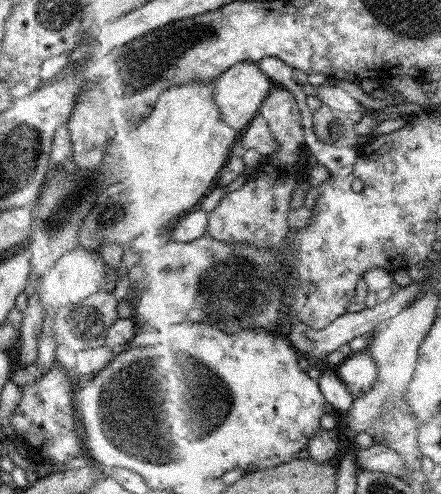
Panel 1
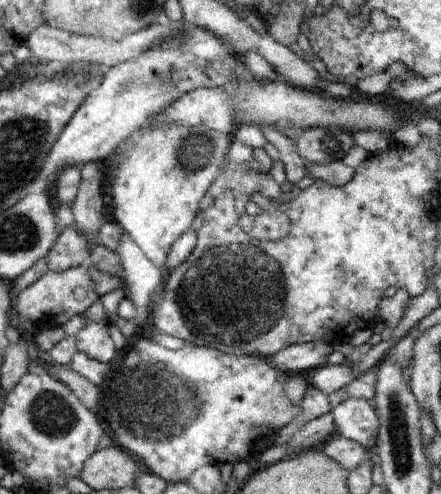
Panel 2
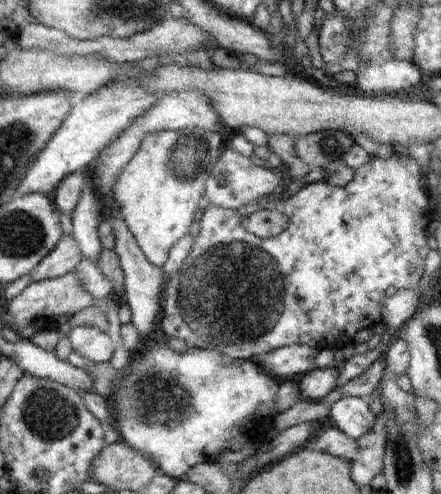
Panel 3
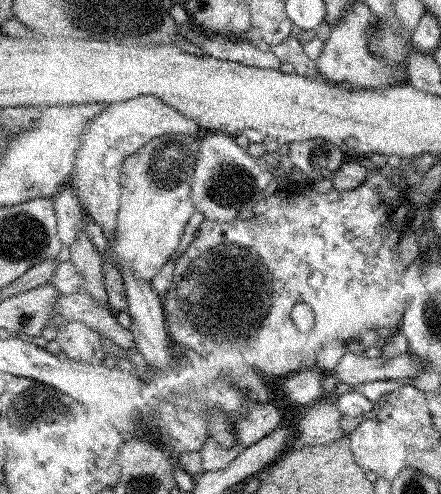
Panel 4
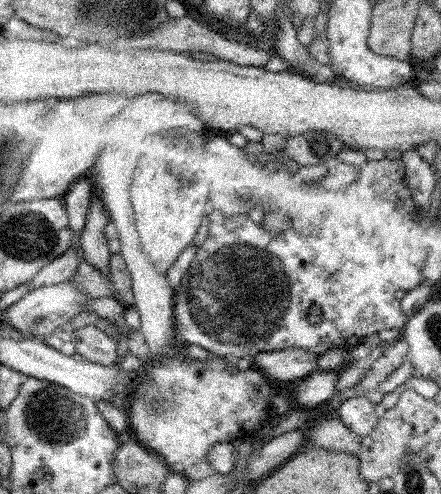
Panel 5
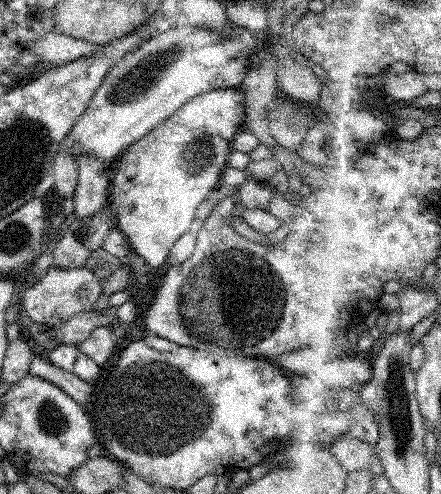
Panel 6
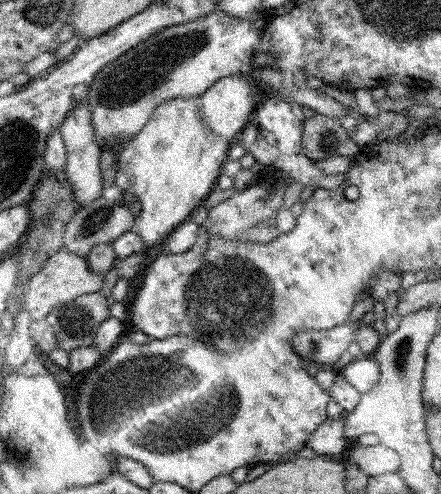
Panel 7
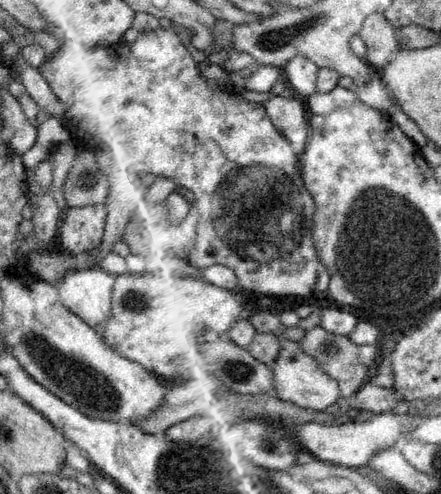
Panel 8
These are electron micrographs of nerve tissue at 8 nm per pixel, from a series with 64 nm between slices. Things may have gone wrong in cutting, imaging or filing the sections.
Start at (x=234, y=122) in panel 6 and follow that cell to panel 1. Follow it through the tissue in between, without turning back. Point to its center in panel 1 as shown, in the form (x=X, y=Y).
(x=239, y=93)

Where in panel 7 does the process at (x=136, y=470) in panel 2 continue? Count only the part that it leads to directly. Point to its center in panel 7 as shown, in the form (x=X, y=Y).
(x=85, y=468)

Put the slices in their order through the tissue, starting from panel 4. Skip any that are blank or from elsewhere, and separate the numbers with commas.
4, 5, 3, 2, 6, 8, 7, 1

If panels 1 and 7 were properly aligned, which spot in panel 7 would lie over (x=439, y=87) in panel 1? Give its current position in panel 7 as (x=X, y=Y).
(x=433, y=96)

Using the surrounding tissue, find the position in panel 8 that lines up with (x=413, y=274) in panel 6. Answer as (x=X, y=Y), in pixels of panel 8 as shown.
(x=188, y=49)

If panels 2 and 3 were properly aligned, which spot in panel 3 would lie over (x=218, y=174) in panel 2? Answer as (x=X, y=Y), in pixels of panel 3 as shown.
(x=218, y=174)

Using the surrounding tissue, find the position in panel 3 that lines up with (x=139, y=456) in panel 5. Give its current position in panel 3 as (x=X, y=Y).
(x=131, y=454)

